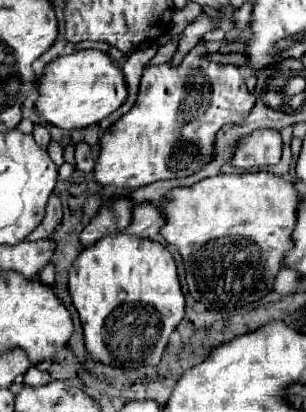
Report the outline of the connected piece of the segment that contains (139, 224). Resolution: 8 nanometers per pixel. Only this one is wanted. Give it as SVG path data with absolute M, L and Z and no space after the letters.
M142 202L134 208L132 224L124 232L130 232L140 238L154 238L156 234L160 234L160 228L166 222L162 216L164 212L160 206L156 206L154 202Z

